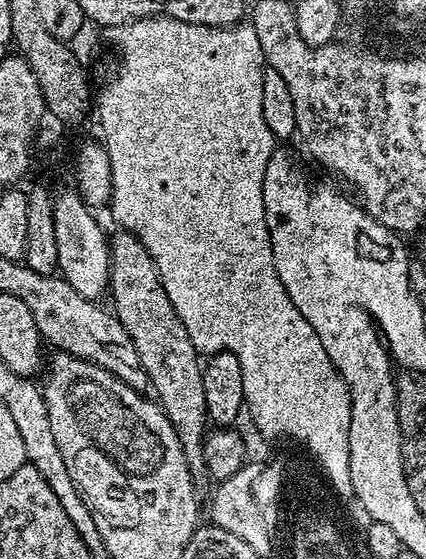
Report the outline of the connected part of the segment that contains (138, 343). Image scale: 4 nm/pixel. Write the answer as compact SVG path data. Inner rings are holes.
M117 229L114 232L109 239L108 290L111 295L113 291L112 314L117 316L123 329L127 329L127 333L133 338L132 349L145 373L148 386L151 391L153 387L152 394L156 402L179 437L179 445L183 449L183 457L187 459L194 484L201 485L207 479L207 416L201 376L203 367L200 362L197 364L199 353L195 345L191 345L191 337L187 337L187 329L183 329L183 321L179 321L179 313L175 313L175 305L171 305L171 297L167 297L167 289L163 289L163 281L155 269L155 261L151 261L151 253L143 249L143 241L139 241L139 237L135 237L130 231Z

